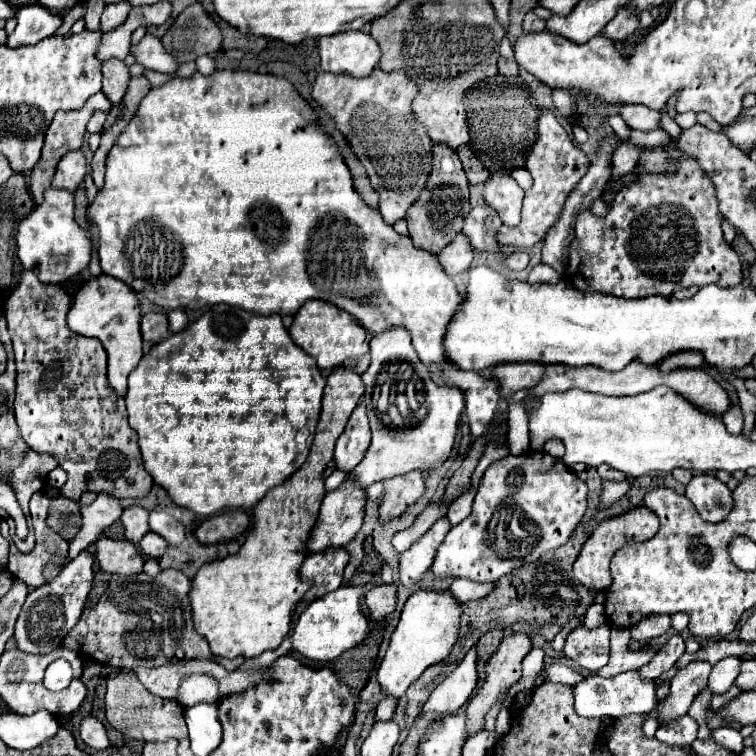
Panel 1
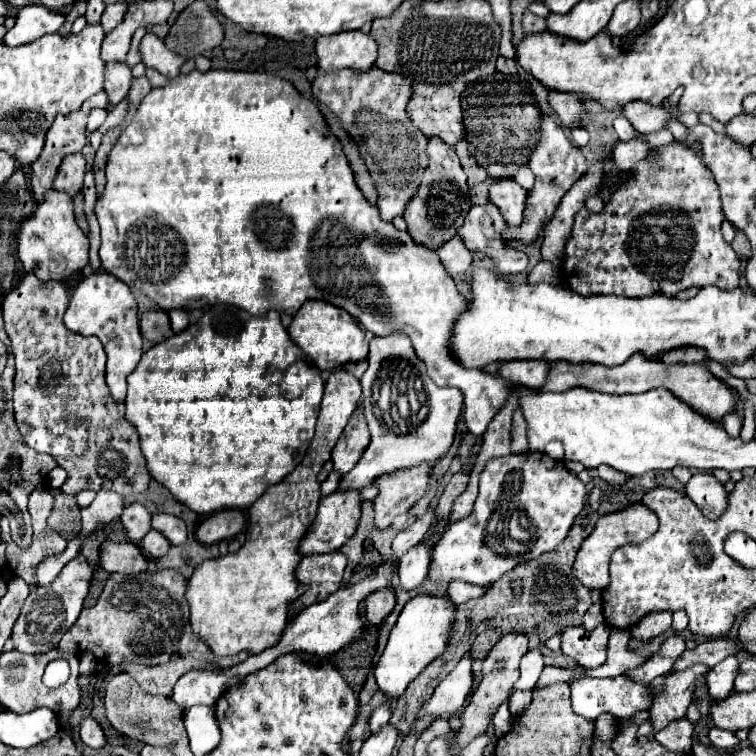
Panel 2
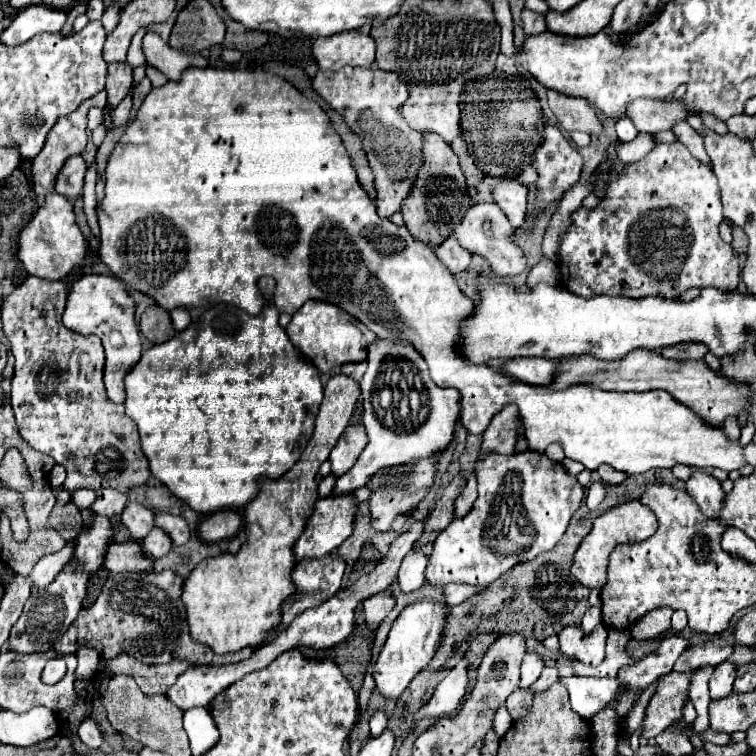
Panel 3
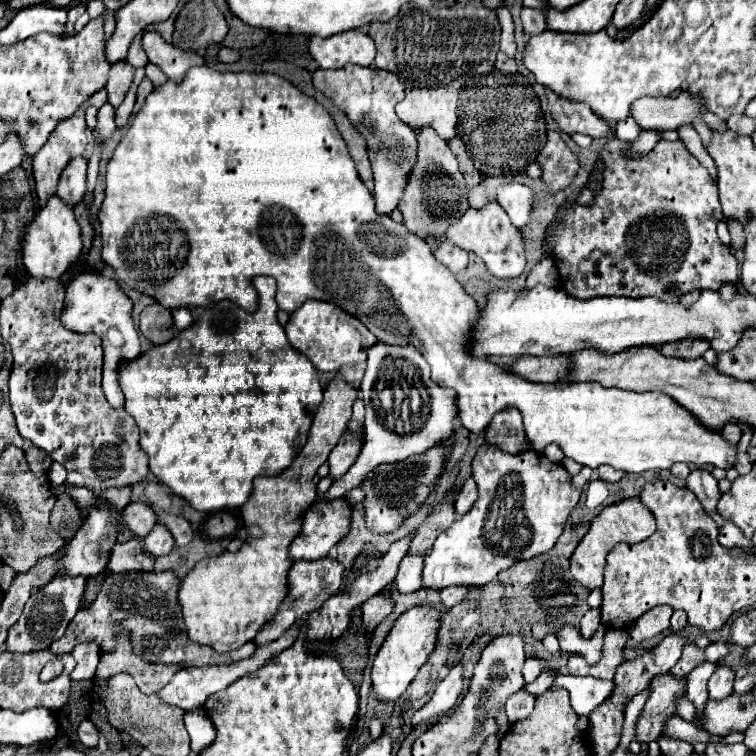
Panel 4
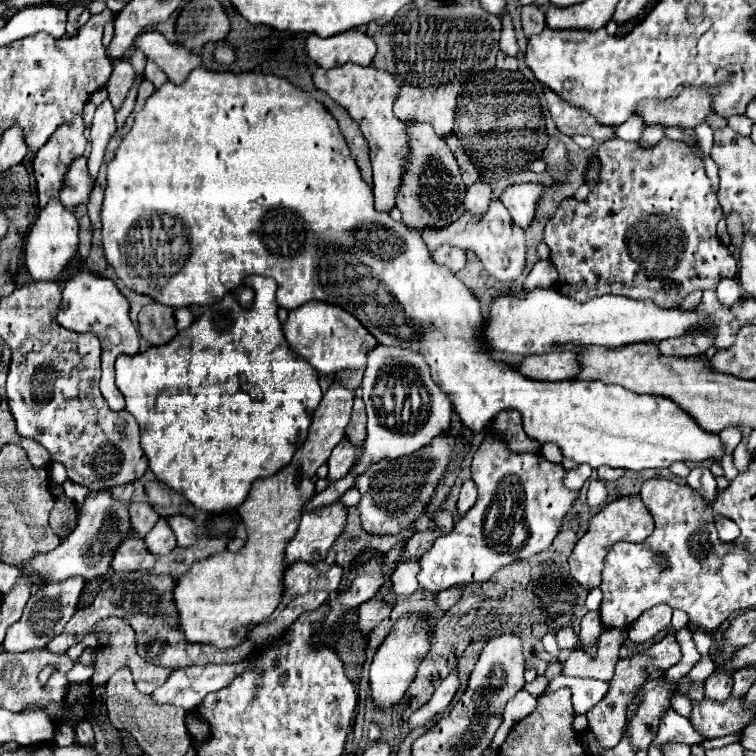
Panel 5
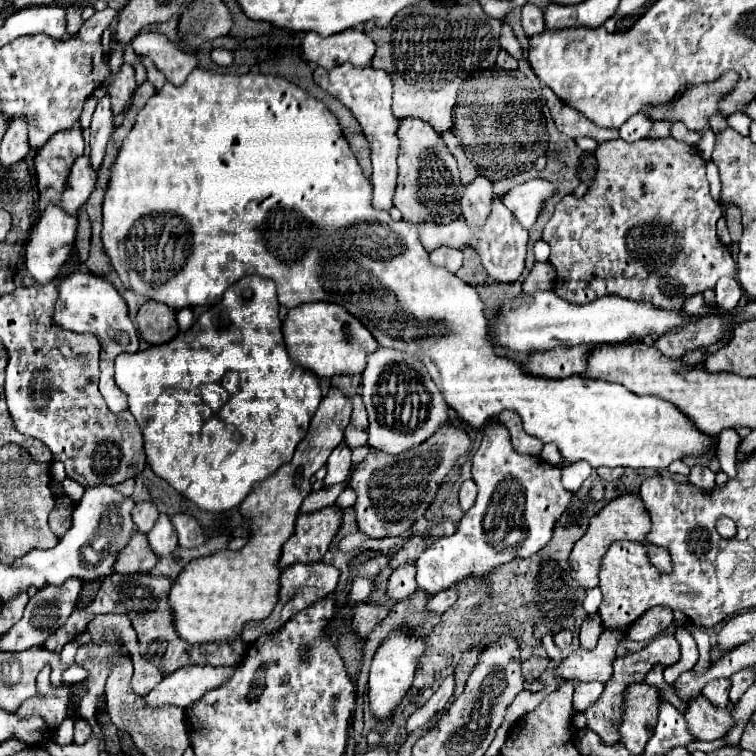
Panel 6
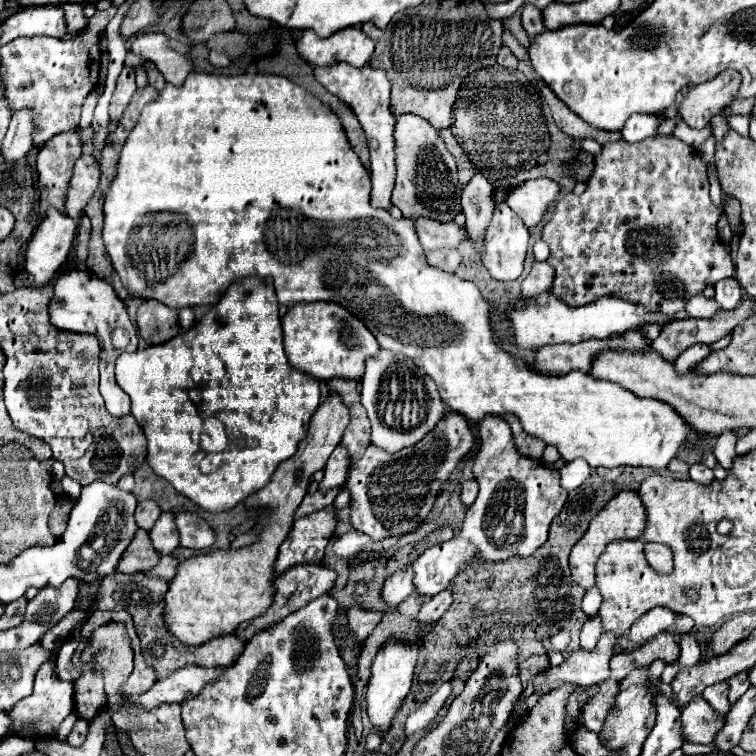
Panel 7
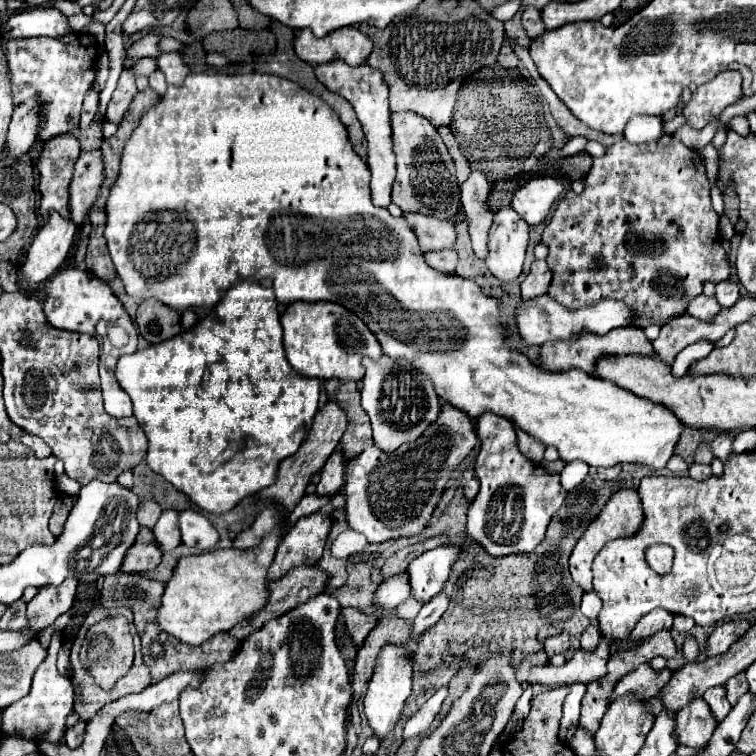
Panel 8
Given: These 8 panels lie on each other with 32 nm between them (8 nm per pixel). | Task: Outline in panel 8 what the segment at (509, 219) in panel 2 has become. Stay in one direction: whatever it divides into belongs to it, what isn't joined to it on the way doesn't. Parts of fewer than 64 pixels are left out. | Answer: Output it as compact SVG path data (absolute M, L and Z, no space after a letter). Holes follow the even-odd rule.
M540 176L524 182L512 196L510 206L520 214L520 218L528 226L540 224L550 206L564 194L564 184L550 178L550 176Z

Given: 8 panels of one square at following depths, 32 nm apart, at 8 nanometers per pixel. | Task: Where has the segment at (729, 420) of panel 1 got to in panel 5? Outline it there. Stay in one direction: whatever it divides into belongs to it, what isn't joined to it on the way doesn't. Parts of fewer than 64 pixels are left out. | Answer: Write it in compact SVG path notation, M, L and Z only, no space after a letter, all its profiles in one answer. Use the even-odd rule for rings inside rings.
M730 426L730 428L726 428L726 434L720 436L720 438L722 438L722 442L726 444L726 448L736 448L736 444L738 444L740 438L742 438L742 432L740 432L740 428Z

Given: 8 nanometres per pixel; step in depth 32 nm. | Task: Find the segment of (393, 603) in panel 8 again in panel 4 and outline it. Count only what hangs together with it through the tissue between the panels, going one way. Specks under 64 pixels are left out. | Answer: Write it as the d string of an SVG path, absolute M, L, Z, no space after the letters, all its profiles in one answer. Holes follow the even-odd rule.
M408 554L400 562L400 570L396 574L394 584L398 586L400 592L416 592L422 588L422 568L424 568L424 556L422 554Z

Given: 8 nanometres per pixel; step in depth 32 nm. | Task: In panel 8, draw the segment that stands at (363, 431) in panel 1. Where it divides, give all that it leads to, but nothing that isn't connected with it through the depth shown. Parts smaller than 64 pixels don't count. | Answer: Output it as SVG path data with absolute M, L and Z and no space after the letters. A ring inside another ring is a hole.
M334 450L334 454L328 458L326 466L322 468L322 480L316 486L316 492L322 494L334 494L344 486L344 452L342 450Z

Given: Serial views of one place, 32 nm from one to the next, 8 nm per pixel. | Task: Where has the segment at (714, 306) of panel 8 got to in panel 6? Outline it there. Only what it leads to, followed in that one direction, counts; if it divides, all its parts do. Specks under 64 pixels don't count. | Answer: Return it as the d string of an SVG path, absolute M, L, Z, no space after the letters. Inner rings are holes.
M697 293L685 300L684 311L687 314L694 315L694 312L702 314L702 310L700 310L700 308L710 308L710 306L708 306L706 302L704 302L702 293Z

